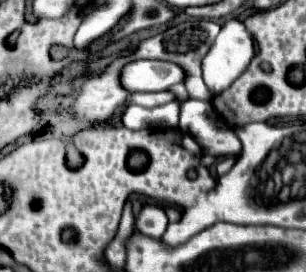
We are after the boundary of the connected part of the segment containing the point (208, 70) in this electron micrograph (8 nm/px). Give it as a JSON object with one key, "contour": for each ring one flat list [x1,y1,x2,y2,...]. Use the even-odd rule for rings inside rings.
{"contour":[[236,18,226,20,202,60,204,82,208,84,212,96,220,90,226,90,246,70,252,56,254,42,244,24]]}

